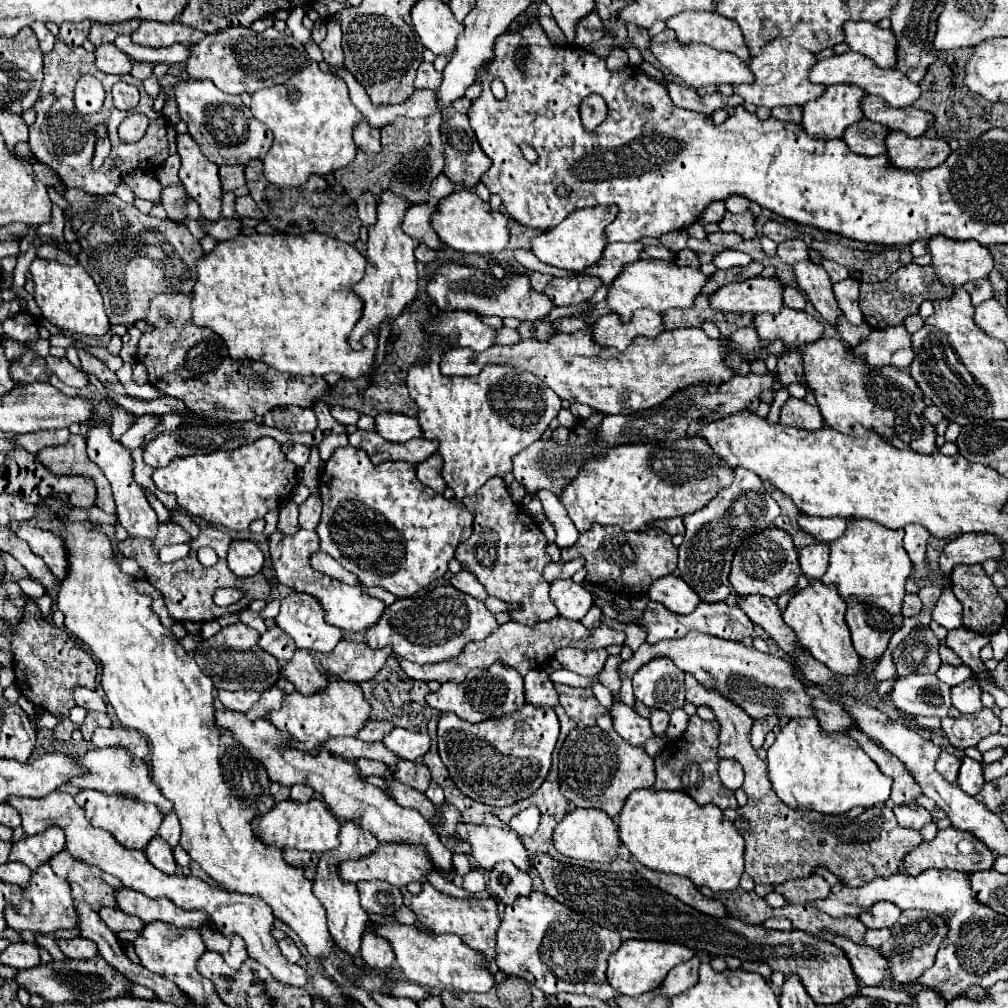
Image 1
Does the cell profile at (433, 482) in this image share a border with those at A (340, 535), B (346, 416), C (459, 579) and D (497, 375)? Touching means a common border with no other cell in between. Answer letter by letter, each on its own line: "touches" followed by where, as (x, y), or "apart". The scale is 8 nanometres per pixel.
A: touches (425, 484)
B: apart
C: apart
D: touches (441, 468)

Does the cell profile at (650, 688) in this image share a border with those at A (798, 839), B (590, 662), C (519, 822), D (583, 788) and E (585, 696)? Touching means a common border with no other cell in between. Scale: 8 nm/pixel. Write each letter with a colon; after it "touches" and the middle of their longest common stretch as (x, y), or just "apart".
A: touches (684, 688)
B: apart
C: apart
D: apart
E: apart

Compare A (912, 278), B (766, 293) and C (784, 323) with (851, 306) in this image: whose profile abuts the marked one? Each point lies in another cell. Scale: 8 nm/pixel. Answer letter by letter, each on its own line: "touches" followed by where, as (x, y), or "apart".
A: touches (858, 303)
B: apart
C: apart

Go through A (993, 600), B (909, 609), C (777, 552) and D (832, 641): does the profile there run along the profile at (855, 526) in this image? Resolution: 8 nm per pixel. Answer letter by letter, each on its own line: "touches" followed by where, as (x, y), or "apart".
A: apart
B: touches (902, 603)
C: apart
D: touches (834, 585)

